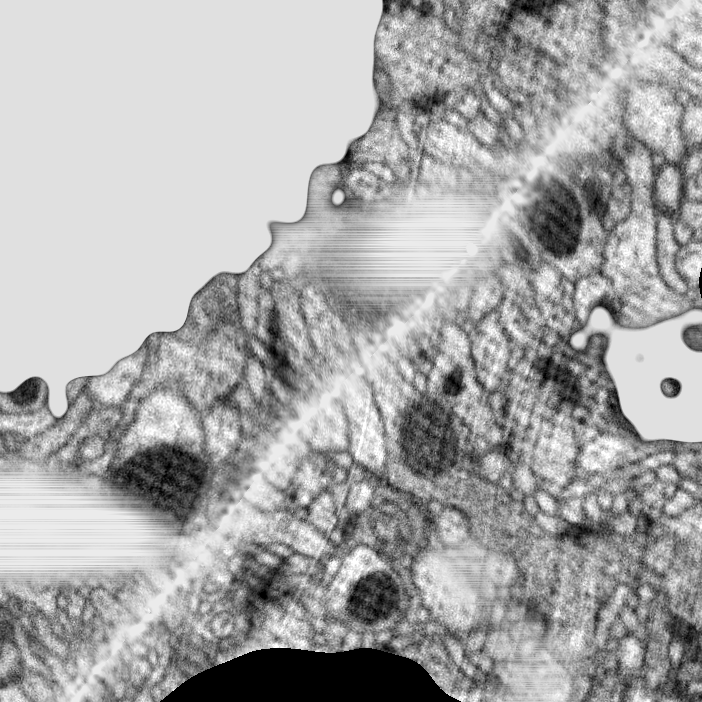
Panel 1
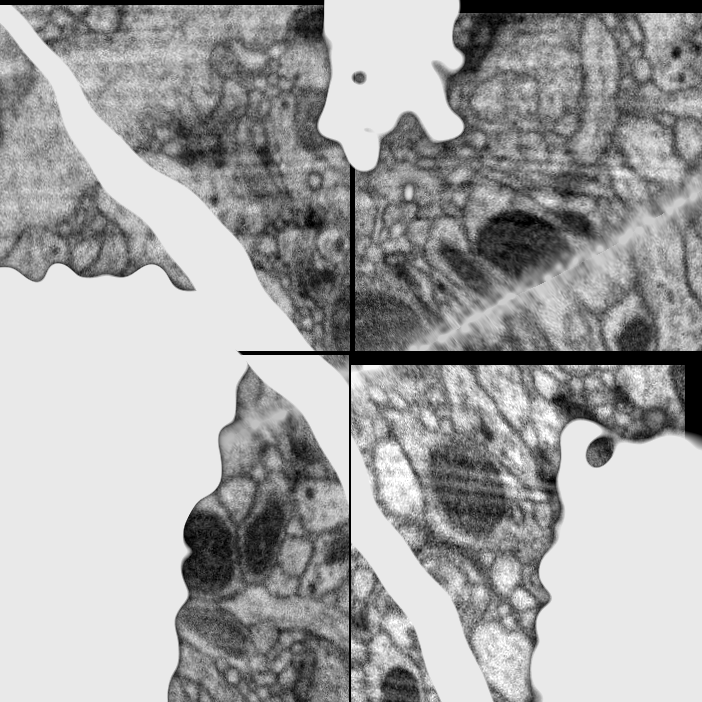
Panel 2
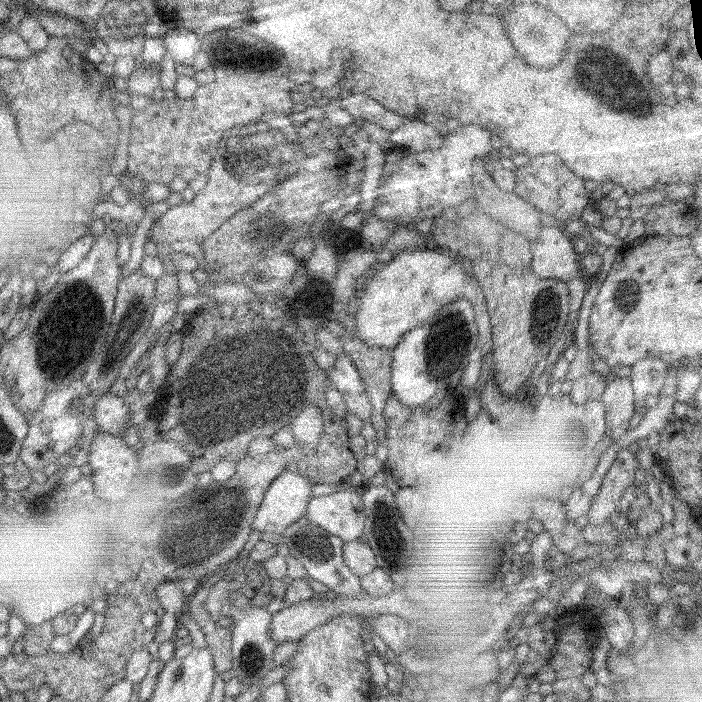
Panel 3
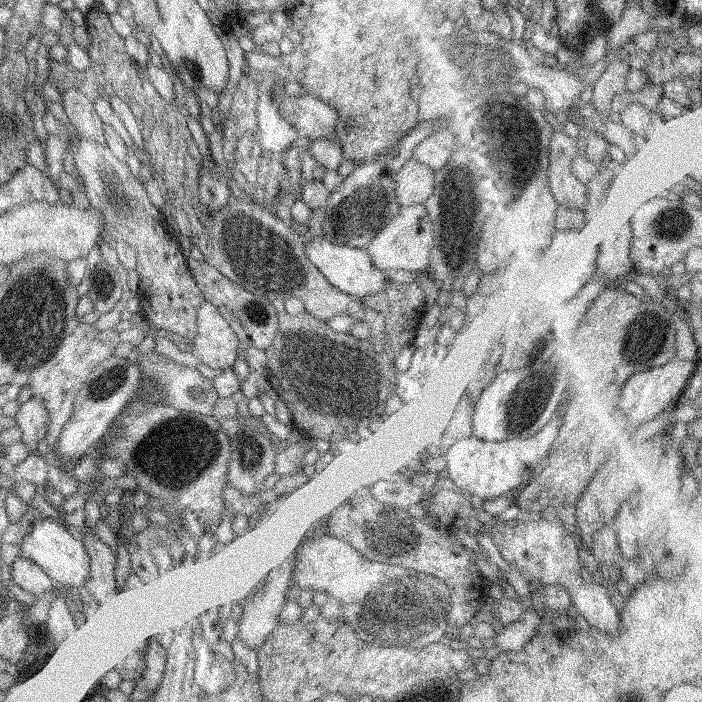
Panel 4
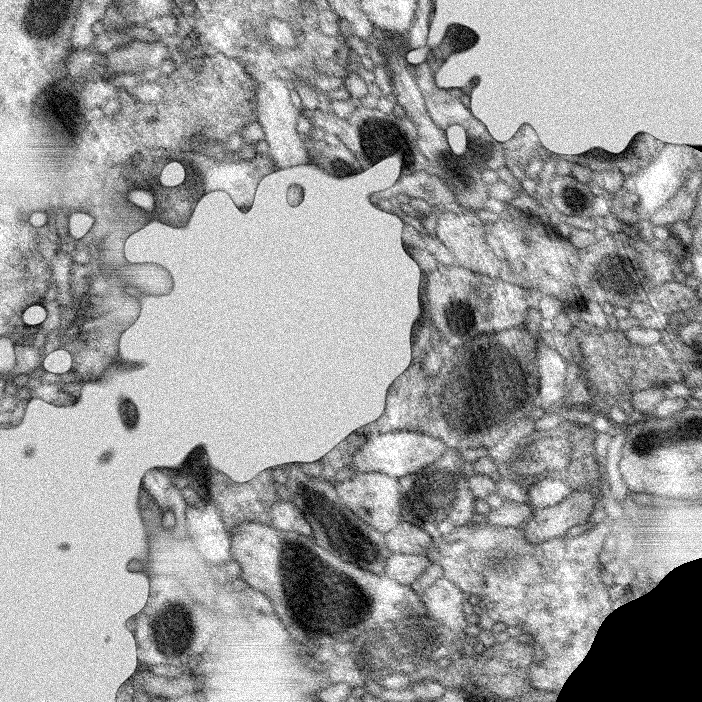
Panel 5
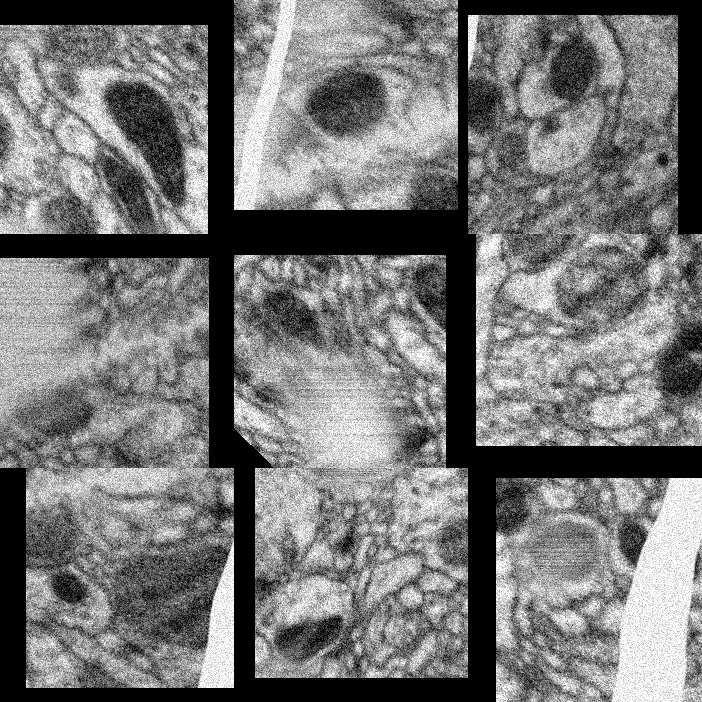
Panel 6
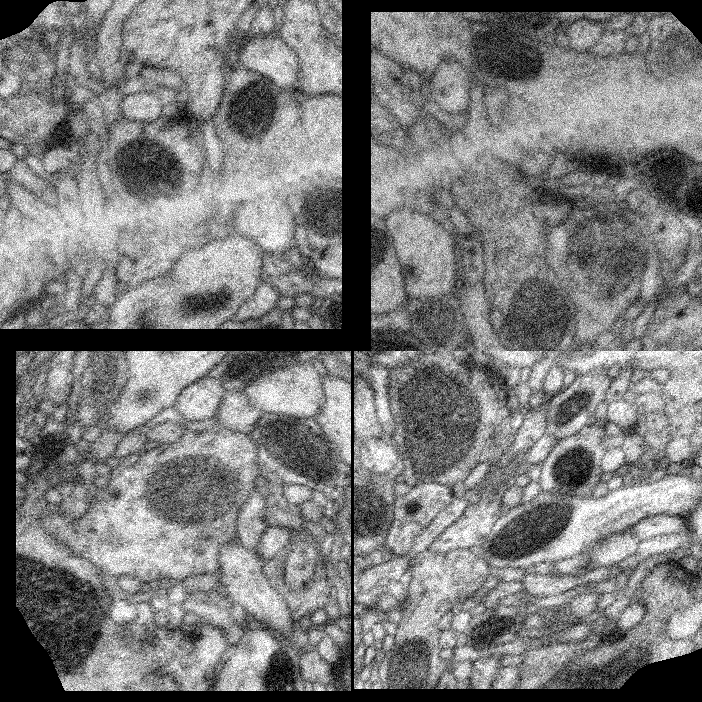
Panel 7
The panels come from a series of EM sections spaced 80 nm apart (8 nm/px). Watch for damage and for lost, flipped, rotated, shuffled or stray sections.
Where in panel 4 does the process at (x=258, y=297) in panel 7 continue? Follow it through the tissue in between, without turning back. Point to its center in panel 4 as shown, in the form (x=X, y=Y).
(x=493, y=254)

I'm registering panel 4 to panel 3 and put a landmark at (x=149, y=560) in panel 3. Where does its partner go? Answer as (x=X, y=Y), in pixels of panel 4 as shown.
(x=209, y=230)

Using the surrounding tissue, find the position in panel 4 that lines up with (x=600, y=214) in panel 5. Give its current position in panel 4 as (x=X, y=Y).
(x=100, y=258)

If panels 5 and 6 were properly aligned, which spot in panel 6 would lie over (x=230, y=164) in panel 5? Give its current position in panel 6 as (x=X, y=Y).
(x=530, y=307)

